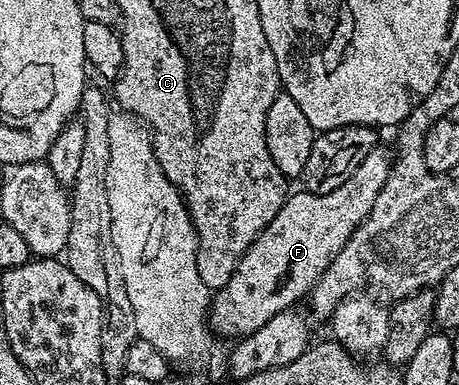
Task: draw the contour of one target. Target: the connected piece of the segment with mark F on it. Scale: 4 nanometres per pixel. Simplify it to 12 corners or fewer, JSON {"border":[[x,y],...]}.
{"border":[[379,144],[327,194],[291,193],[213,295],[245,336],[305,299],[390,175]]}

